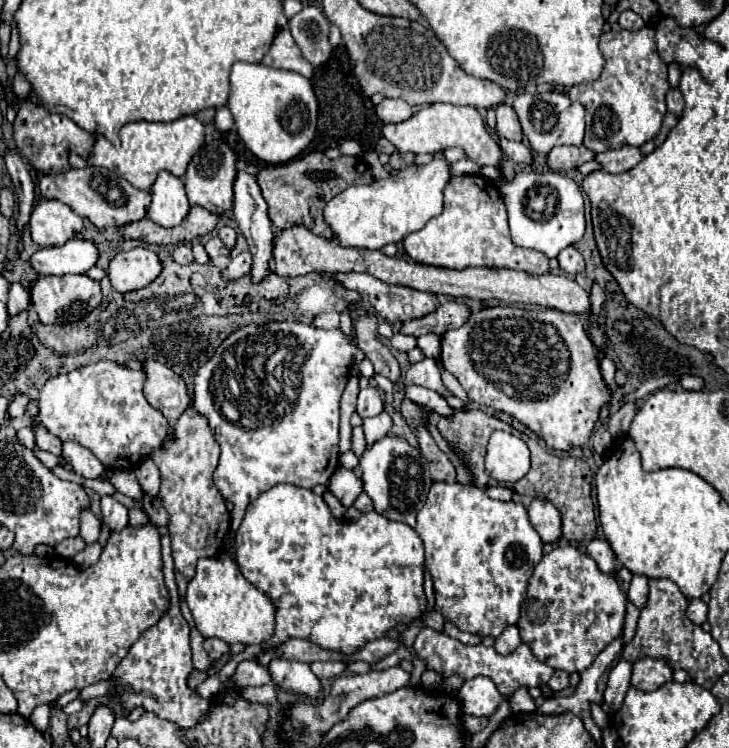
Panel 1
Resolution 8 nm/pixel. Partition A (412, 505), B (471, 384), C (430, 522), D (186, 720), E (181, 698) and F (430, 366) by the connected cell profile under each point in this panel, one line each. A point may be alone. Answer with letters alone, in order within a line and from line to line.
A
B
C
D E
F

